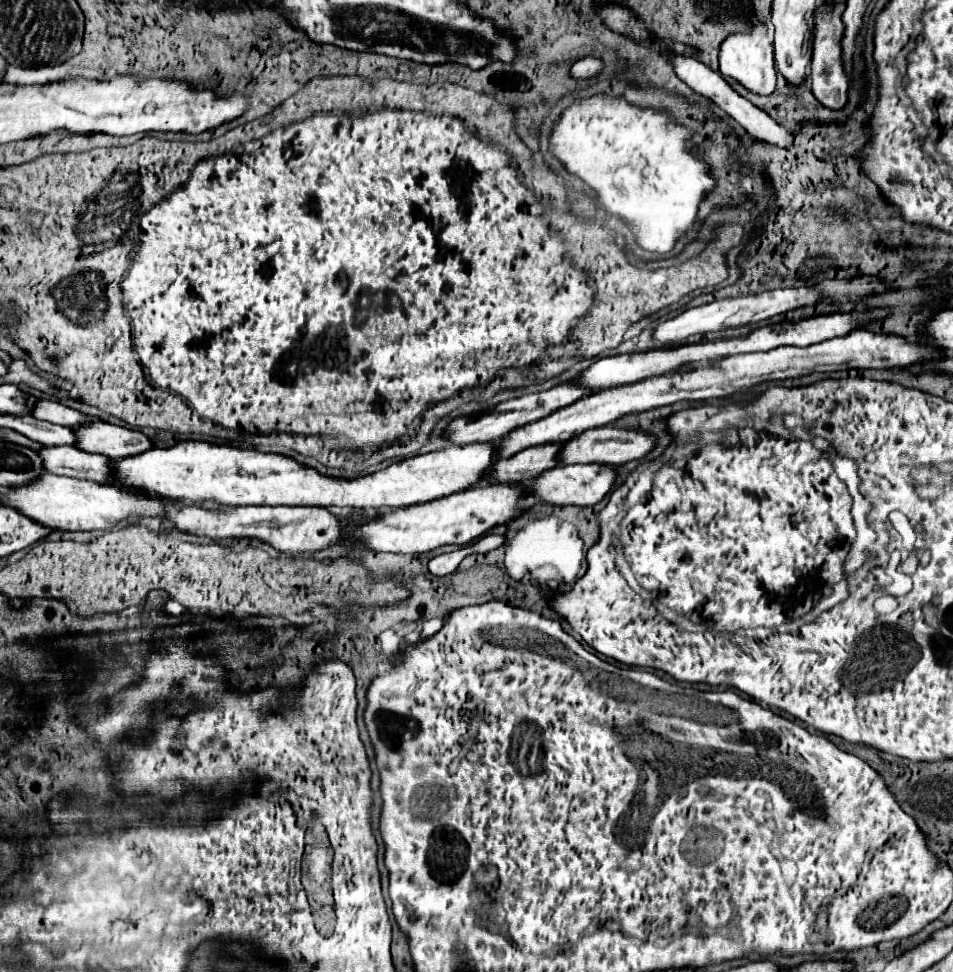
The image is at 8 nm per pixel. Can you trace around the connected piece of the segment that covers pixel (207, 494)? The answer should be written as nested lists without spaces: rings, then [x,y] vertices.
[[[178,441],[166,449],[150,449],[148,453],[140,453],[136,457],[126,457],[116,463],[116,483],[124,487],[138,487],[160,497],[168,499],[184,499],[192,501],[216,501],[220,505],[314,505],[314,507],[350,507],[350,509],[380,509],[380,507],[404,507],[416,505],[424,501],[432,501],[436,497],[446,497],[456,491],[470,489],[482,481],[484,471],[492,461],[496,461],[496,443],[484,445],[464,445],[464,447],[448,447],[442,451],[408,457],[404,461],[392,463],[386,469],[376,473],[344,479],[344,477],[328,477],[318,469],[298,463],[296,459],[280,453],[262,453],[256,449],[236,447],[232,443],[210,443],[210,441]]]

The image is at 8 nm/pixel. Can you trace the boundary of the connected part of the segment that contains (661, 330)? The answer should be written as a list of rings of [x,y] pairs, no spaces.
[[[800,287],[800,289],[776,289],[776,291],[766,291],[762,295],[720,299],[720,301],[712,301],[712,303],[702,305],[702,307],[686,309],[678,317],[672,317],[672,319],[666,319],[666,321],[658,323],[652,339],[662,343],[662,345],[676,343],[676,341],[684,341],[690,335],[708,333],[708,331],[724,331],[724,329],[730,329],[730,327],[742,327],[742,325],[764,321],[764,319],[772,319],[778,313],[786,313],[786,311],[792,311],[792,309],[798,309],[798,307],[812,305],[812,301],[816,301],[816,293],[812,293],[806,287]]]

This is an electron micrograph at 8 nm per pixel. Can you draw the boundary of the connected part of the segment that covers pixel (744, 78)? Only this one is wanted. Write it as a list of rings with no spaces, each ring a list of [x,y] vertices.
[[[756,21],[744,33],[730,33],[720,43],[720,73],[736,79],[740,85],[748,87],[748,91],[756,91],[760,95],[768,95],[776,89],[776,63],[774,63],[774,47],[768,35],[768,25],[764,21]]]

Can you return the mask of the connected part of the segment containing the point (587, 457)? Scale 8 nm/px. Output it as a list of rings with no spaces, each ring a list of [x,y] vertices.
[[[596,427],[580,433],[578,437],[570,439],[568,443],[562,445],[558,453],[558,461],[562,465],[620,465],[632,459],[642,459],[650,449],[654,447],[656,439],[648,433],[642,431],[626,431],[626,429],[614,429],[614,427]]]

